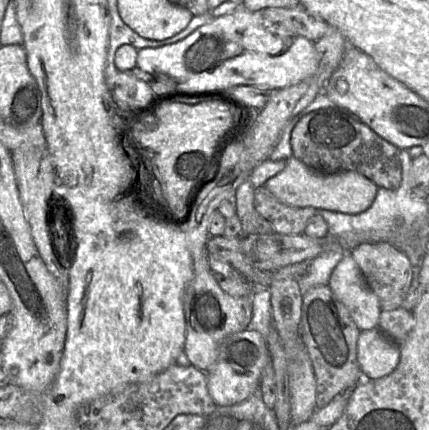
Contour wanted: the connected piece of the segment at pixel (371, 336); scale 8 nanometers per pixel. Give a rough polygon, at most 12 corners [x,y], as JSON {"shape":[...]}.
{"shape":[[378,327],[360,330],[357,360],[375,379],[395,370],[400,348]]}

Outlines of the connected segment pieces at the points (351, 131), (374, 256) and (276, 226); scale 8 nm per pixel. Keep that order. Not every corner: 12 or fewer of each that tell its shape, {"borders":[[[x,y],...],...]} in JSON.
{"borders":[[[337,108],[300,118],[292,156],[320,173],[401,180],[399,149]],[[388,242],[350,252],[381,310],[399,307],[413,279]],[[255,189],[255,210],[274,233],[300,235],[312,207],[281,203],[268,189]]]}

